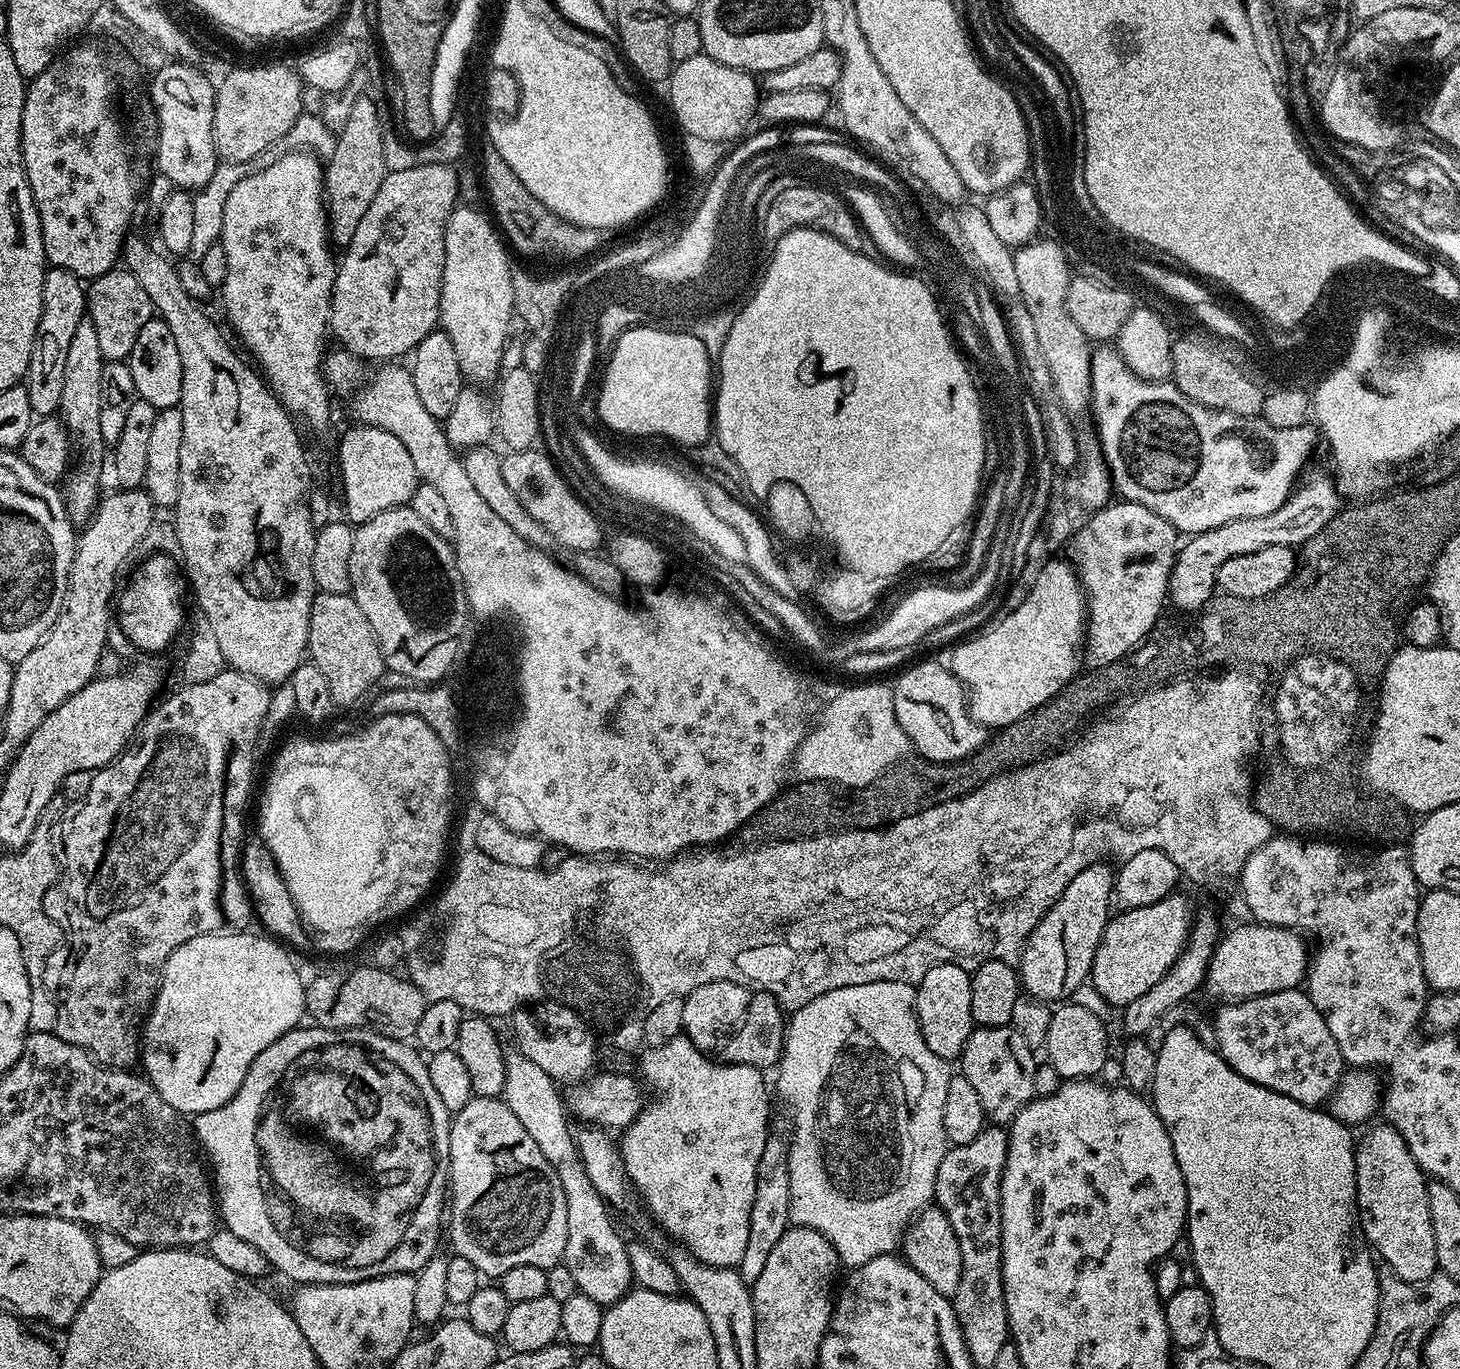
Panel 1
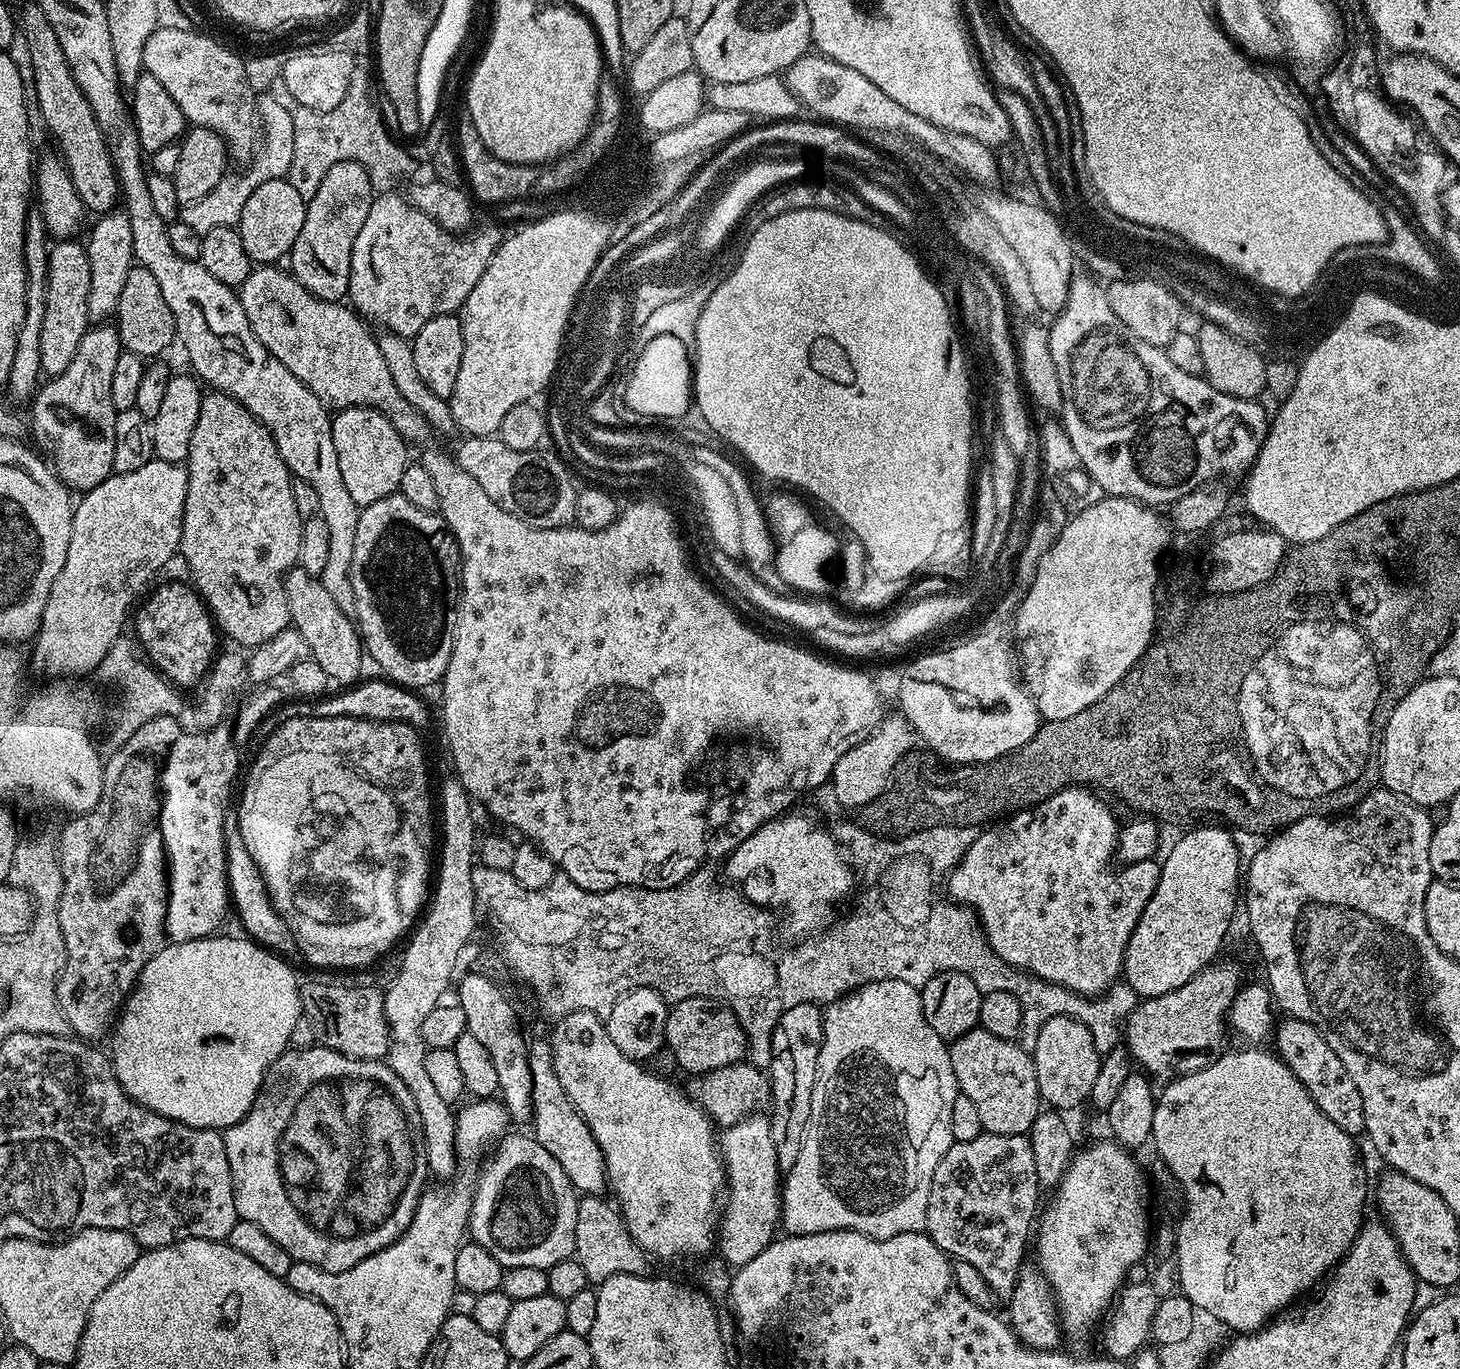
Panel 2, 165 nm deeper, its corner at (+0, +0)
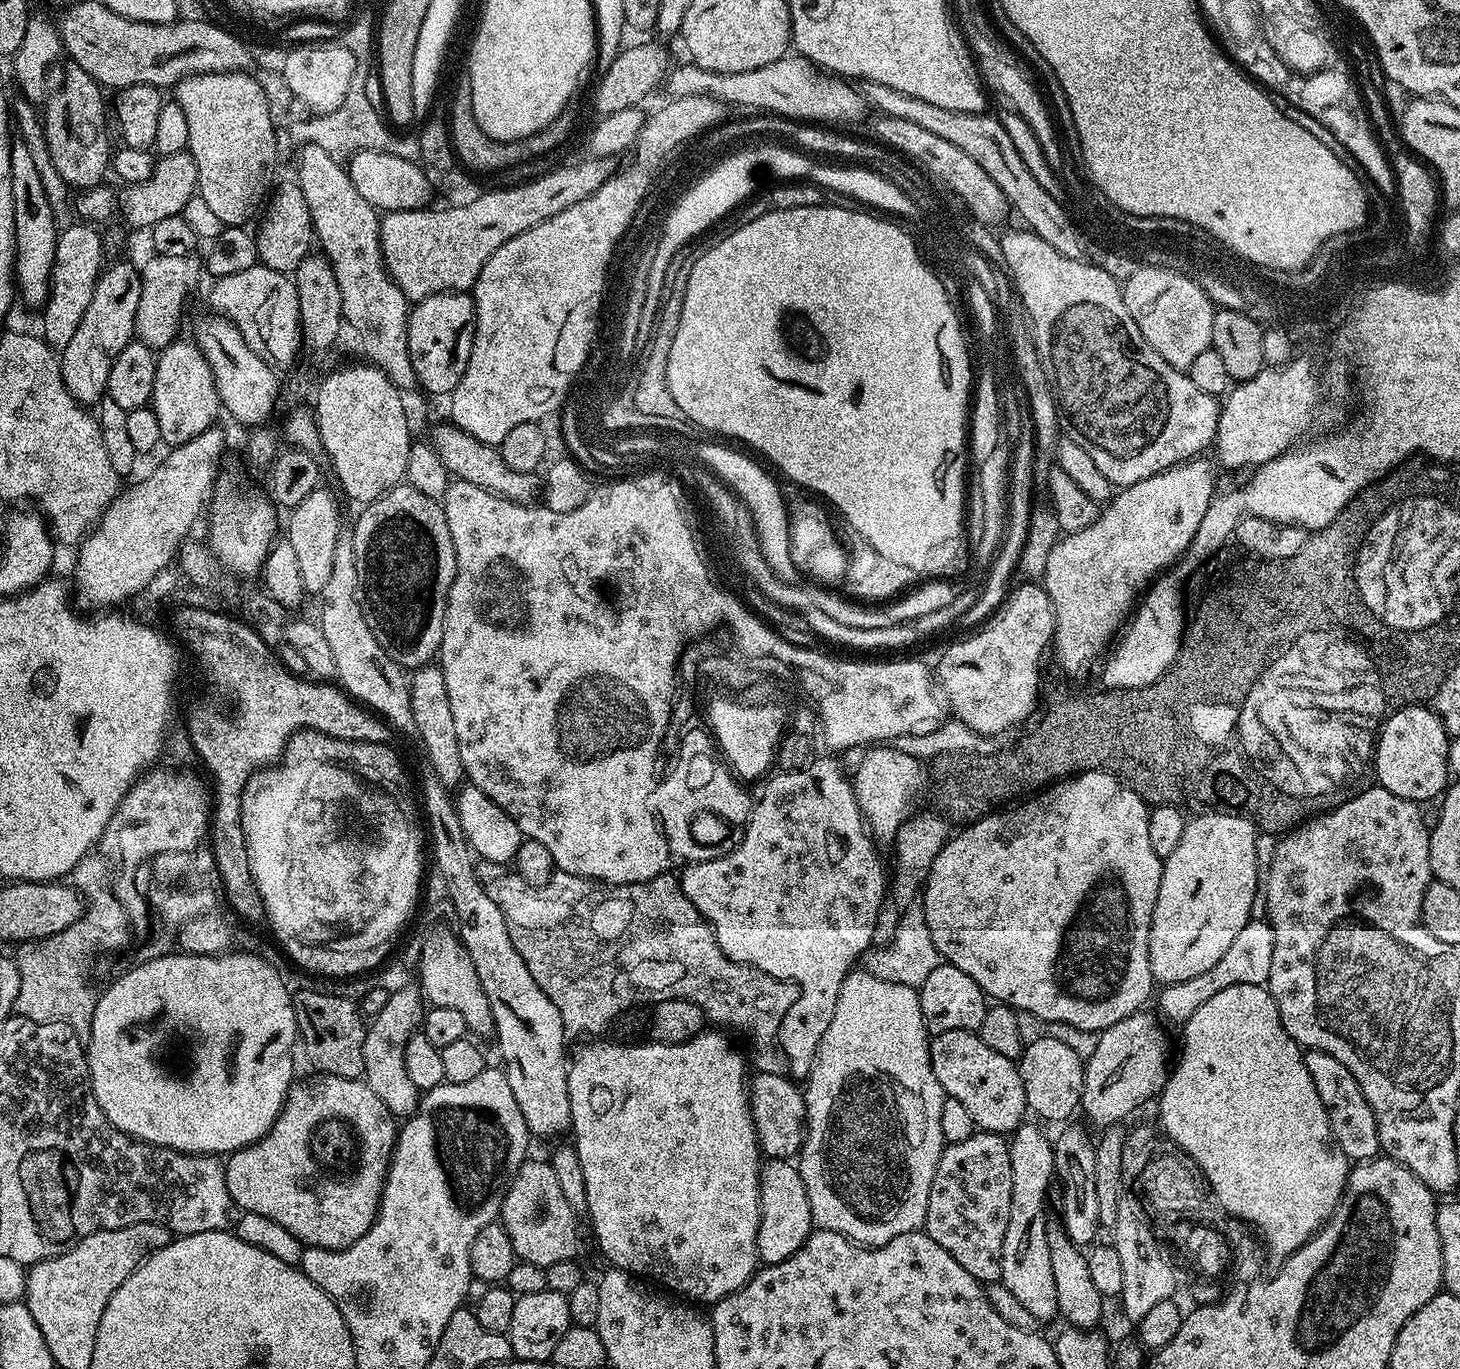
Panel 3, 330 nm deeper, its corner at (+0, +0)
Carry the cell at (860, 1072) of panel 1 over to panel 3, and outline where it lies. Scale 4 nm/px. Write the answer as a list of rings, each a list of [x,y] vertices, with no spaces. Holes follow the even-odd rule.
[[[853,970],[848,973],[836,999],[834,1018],[830,1018],[830,1030],[826,1030],[816,1060],[812,1064],[812,1071],[806,1077],[808,1088],[803,1089],[806,1131],[802,1136],[802,1147],[798,1153],[798,1167],[802,1182],[806,1186],[806,1198],[810,1202],[810,1214],[816,1228],[834,1230],[865,1246],[879,1246],[902,1234],[923,1229],[926,1206],[930,1202],[930,1182],[934,1182],[934,1170],[938,1170],[940,1155],[946,1147],[942,1134],[942,1102],[946,1097],[938,1078],[934,1078],[929,1043],[930,1033],[922,1018],[920,994],[917,989],[902,986],[898,982],[886,982],[866,970]]]

